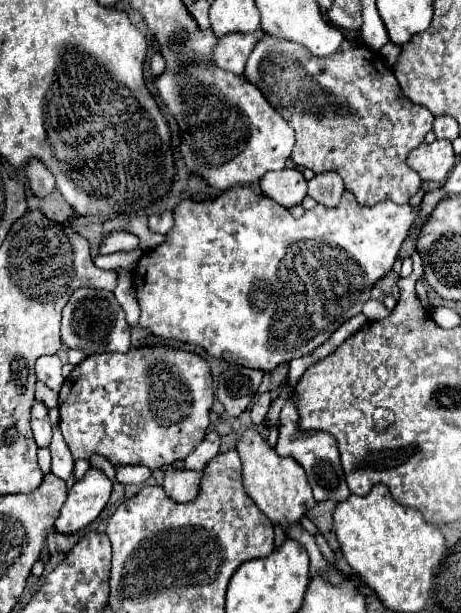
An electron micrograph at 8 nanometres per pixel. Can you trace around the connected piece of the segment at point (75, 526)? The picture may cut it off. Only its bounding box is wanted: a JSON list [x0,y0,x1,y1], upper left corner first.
[55,468,113,534]

